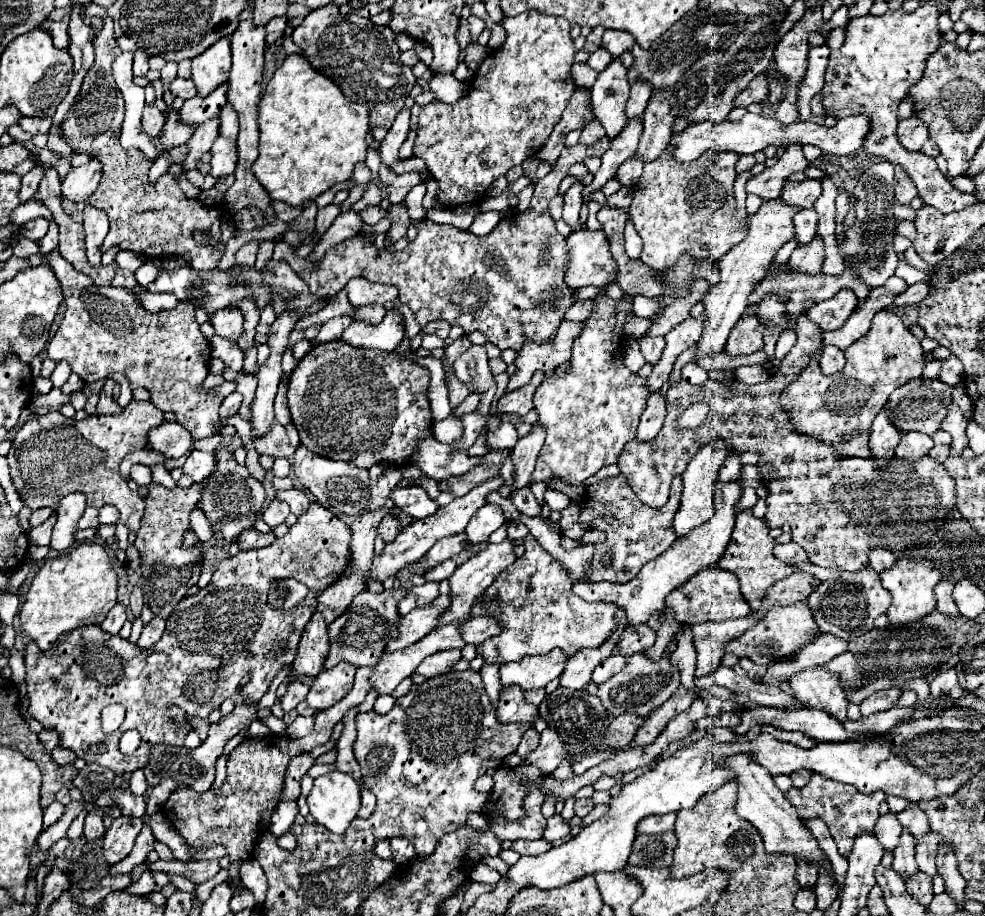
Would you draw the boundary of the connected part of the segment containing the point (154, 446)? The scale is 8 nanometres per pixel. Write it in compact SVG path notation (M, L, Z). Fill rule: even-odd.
M162 422L148 432L146 450L162 452L167 458L179 458L192 446L192 436L178 422Z

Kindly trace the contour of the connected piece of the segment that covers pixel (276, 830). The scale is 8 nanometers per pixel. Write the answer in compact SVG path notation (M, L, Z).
M284 800L278 802L278 806L276 806L274 814L272 814L270 832L272 832L274 836L282 836L282 834L286 834L286 832L292 828L292 824L294 824L296 814L298 814L298 806L296 806L296 802L284 802Z

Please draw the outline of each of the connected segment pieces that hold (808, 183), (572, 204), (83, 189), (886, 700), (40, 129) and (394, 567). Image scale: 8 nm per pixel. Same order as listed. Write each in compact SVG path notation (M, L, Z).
M804 180L804 182L788 182L782 190L782 200L786 204L798 208L812 208L816 198L820 196L822 188L818 180Z
M576 182L570 186L570 190L566 192L564 196L564 212L562 212L562 218L574 228L574 230L580 230L582 226L578 224L578 214L580 214L580 206L582 206L582 188L584 184Z
M90 160L88 164L70 170L66 180L62 182L62 196L72 202L86 202L100 182L102 166L98 160Z
M888 688L888 690L880 690L880 692L874 692L874 694L866 696L866 698L862 700L862 704L860 704L862 716L870 716L870 714L874 714L874 712L888 710L888 708L896 706L900 694L902 694L900 688Z
M24 118L18 122L20 128L24 132L30 132L30 134L48 134L50 126L52 126L52 120L50 118Z
M502 476L492 478L492 480L488 480L488 482L480 484L480 486L476 486L470 494L452 500L448 506L440 508L440 512L436 512L436 514L428 516L428 518L416 520L412 526L404 528L404 530L396 536L396 540L394 540L392 544L386 544L386 546L384 546L384 552L382 552L380 556L374 556L374 564L372 564L372 570L370 570L370 580L378 578L380 582L384 582L384 578L394 576L400 568L410 566L410 564L414 564L416 560L420 560L420 558L436 544L436 540L464 532L464 528L468 526L468 520L474 516L474 512L478 512L478 510L488 502L486 496L492 494L492 492L498 492L502 486L508 486L508 482L506 482Z

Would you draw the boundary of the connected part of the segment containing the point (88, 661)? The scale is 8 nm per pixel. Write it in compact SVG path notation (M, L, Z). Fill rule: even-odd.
M310 504L310 508L308 508L308 510L306 510L306 512L304 512L304 514L290 526L290 530L288 530L286 536L276 538L276 540L272 542L272 546L258 548L258 550L238 552L236 556L230 556L230 558L222 560L222 562L218 564L218 568L214 570L214 576L212 576L212 580L210 580L210 584L208 584L206 588L200 588L198 594L194 594L194 596L186 596L184 600L180 600L180 602L176 604L172 616L170 616L168 622L166 622L166 630L168 630L168 634L172 634L172 642L178 642L178 644L176 644L176 646L168 646L166 652L140 650L136 644L130 644L128 640L124 640L124 638L120 638L120 636L112 636L112 634L104 632L100 626L74 628L72 632L66 632L64 636L60 636L60 640L56 642L56 646L54 646L52 650L48 650L48 652L40 652L38 656L32 656L32 642L28 642L28 644L26 644L26 656L24 656L24 662L26 662L26 682L28 682L28 698L30 698L28 714L34 716L44 728L56 728L56 730L60 732L60 746L64 746L64 748L76 752L76 756L82 758L82 760L86 760L86 762L96 762L96 764L100 764L100 766L110 768L116 776L118 776L118 774L124 774L124 772L134 772L134 770L138 770L138 768L144 768L144 766L148 764L148 756L150 756L150 748L152 748L152 746L156 746L156 744L182 746L186 734L192 730L190 724L188 724L188 720L184 720L182 724L174 724L174 722L170 720L168 712L166 712L168 706L178 706L178 708L186 710L186 716L188 716L188 718L196 718L196 716L198 716L198 718L208 718L208 714L210 714L212 710L220 708L220 704L222 704L226 698L236 698L238 704L242 704L242 702L254 702L254 700L258 702L258 700L268 692L268 688L270 688L274 676L276 676L284 666L290 666L290 664L294 662L296 648L298 648L298 640L300 640L300 636L302 636L304 626L308 624L308 620L312 618L312 614L314 614L314 610L316 610L318 594L320 594L324 588L328 588L334 580L338 580L338 576L346 570L348 560L350 560L350 552L348 552L350 538L352 538L352 532L350 532L350 528L348 528L340 518L336 518L328 508L324 508L324 506L320 506L320 504ZM286 578L294 578L294 580L302 582L302 584L308 588L308 594L304 596L302 602L298 602L298 604L296 604L294 608L290 608L290 610L274 608L274 606L268 602L268 594L270 594L270 590L272 590L272 596L276 596L276 586L274 586L274 584L280 582L280 586L278 586L278 588L280 588L280 600L286 600L286 590L282 590L282 580L286 580ZM248 670L252 672L252 680L250 680L248 684L240 684L244 672L248 672ZM112 702L118 702L118 704L122 704L122 706L126 708L126 718L124 718L122 726L120 726L116 732L106 734L106 732L102 732L102 726L100 726L100 712L102 712L104 706L108 706L108 704L112 704ZM126 730L138 730L140 736L142 736L142 742L140 742L138 750L136 750L134 754L128 754L128 756L122 754L120 748L118 748L120 736L122 736ZM100 742L106 746L106 752L104 752L104 754L98 754L98 752L96 752L96 748L98 748Z

